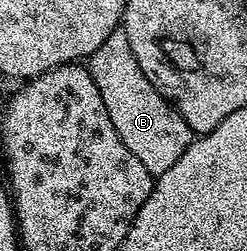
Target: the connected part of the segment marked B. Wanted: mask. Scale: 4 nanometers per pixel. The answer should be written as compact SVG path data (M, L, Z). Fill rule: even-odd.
M119 27L112 31L88 59L88 68L96 83L96 91L100 91L100 99L104 99L104 107L108 107L112 127L116 127L116 135L120 135L124 147L128 147L128 151L132 151L132 155L136 155L136 159L140 159L140 163L144 163L150 173L157 175L168 171L168 167L172 167L172 163L176 163L176 159L180 159L180 155L188 151L196 134L190 130L188 123L184 123L174 106L164 99L164 95L160 95L160 91L156 91L152 83L148 83L148 75L140 71L140 63L136 63L136 55L132 55L132 47L128 47L125 28Z

